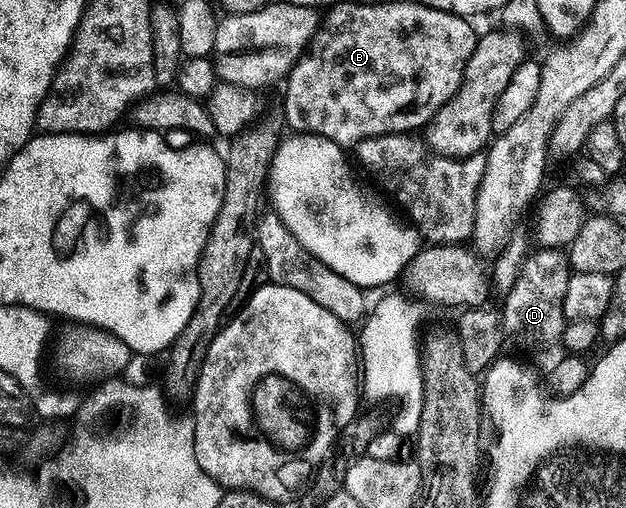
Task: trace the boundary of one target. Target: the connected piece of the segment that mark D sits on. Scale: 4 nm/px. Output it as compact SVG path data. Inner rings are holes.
M538 249L524 259L513 288L505 297L501 306L501 317L506 335L514 342L527 348L543 348L562 339L566 326L566 316L563 312L563 300L571 275L570 257L562 250ZM557 260L557 264L553 262ZM561 266L563 268L551 268Z

